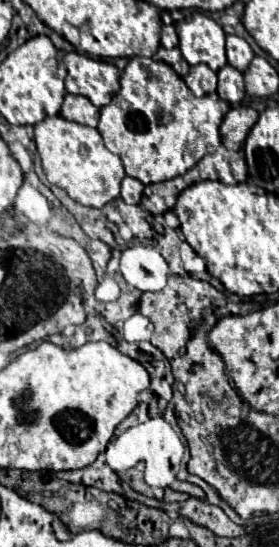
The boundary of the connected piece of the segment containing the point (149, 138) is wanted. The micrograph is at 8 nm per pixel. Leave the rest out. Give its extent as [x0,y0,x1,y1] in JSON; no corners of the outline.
[98,56,230,186]

